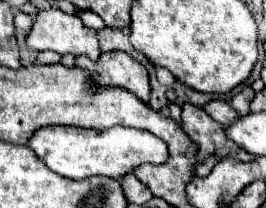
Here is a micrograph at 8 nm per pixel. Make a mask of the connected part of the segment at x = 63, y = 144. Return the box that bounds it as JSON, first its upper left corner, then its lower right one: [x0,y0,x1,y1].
[28,125,168,179]

